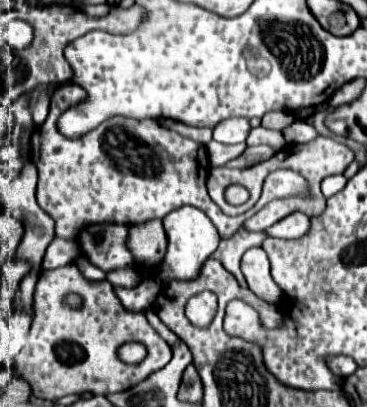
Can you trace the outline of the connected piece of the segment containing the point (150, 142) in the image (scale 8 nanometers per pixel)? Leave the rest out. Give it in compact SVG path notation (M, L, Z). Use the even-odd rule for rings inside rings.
M76 84L60 86L52 94L48 118L32 134L32 162L40 176L36 198L42 210L54 218L58 238L76 238L78 230L88 224L140 224L152 218L164 218L184 204L200 208L218 228L220 236L228 238L270 200L306 194L306 180L300 174L292 170L276 170L268 174L268 190L262 190L254 208L242 216L226 216L206 192L210 170L206 148L160 126L156 120L110 118L78 140L64 138L56 128L56 120L84 96L86 92Z

